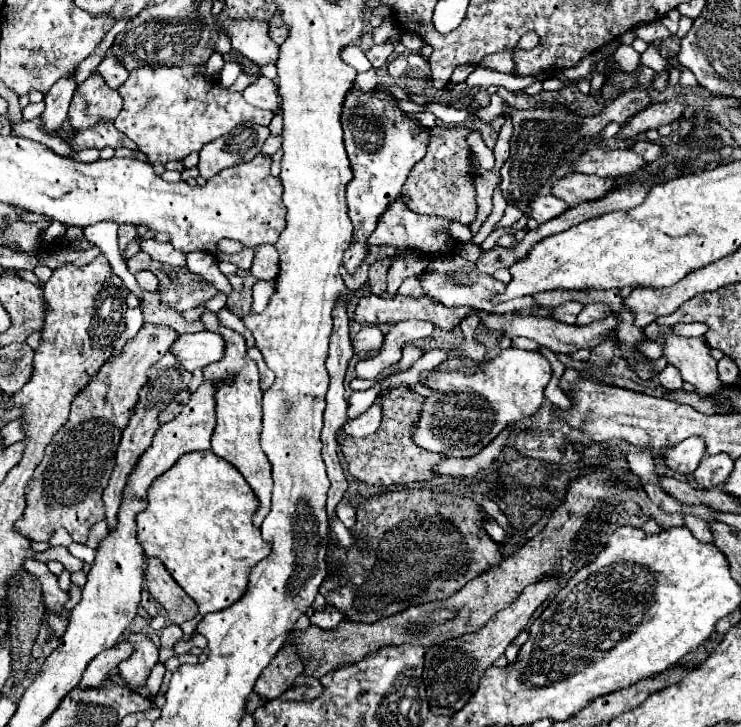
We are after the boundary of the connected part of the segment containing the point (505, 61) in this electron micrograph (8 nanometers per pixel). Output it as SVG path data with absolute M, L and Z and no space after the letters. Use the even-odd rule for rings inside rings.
M503 50L503 52L495 52L495 54L491 54L491 56L485 56L485 58L481 60L481 66L493 68L493 70L497 70L497 72L513 72L513 68L515 68L513 52Z

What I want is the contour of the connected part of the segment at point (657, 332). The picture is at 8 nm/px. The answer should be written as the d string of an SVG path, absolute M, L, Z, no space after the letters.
M649 324L643 328L647 340L663 338L663 356L667 364L673 364L683 382L695 386L699 394L717 394L725 386L717 378L717 362L709 354L709 346L703 338L683 338L673 334L673 326Z

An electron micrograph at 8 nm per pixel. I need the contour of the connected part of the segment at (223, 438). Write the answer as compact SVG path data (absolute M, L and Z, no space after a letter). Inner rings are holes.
M205 310L201 316L203 324L207 330L219 332L225 340L225 348L227 348L227 356L215 364L209 364L207 368L203 368L203 376L207 382L217 382L217 428L211 436L211 450L221 456L223 460L231 462L247 480L247 484L251 486L251 490L255 492L257 500L259 500L259 508L253 516L253 524L259 528L263 518L269 514L269 504L271 504L271 464L265 456L265 452L261 450L259 444L259 434L261 434L261 388L259 388L259 372L257 372L257 364L247 356L247 346L241 334L223 328L217 320L215 312ZM235 374L235 380L231 384L225 384L223 378Z

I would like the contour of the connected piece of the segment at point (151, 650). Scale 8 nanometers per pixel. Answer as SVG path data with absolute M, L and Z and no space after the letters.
M129 632L125 640L133 646L133 654L119 664L119 674L131 690L137 690L147 680L151 668L157 664L159 654L153 640L143 632Z

